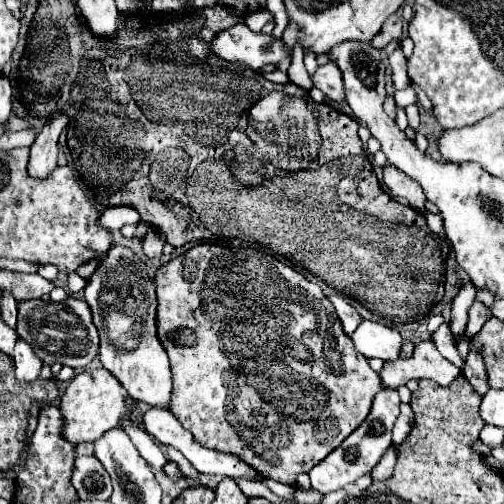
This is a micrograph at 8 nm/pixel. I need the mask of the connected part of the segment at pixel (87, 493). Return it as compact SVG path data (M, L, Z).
M78 456L74 460L70 482L82 500L110 500L112 496L110 476L94 456Z

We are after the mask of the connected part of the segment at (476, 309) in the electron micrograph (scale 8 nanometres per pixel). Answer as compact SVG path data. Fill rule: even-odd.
M474 302L468 310L468 324L466 324L466 330L464 330L464 338L472 338L482 326L484 326L484 320L488 320L492 314L488 310L488 306L484 306L482 302Z

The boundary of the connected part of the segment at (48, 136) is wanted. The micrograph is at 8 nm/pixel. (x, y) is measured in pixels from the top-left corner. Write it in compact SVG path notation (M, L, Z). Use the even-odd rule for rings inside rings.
M56 114L52 116L40 134L36 136L34 144L30 146L30 160L28 160L28 174L32 178L48 178L58 162L58 136L68 126L68 120L64 116Z

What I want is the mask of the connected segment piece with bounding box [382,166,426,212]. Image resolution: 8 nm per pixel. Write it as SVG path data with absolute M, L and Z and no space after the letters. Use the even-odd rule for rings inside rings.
M384 166L382 172L384 172L382 182L384 182L384 186L390 190L392 196L406 198L412 208L416 208L418 212L426 212L426 208L424 208L426 196L424 196L424 192L422 192L420 184L416 184L410 176L404 176L404 172L400 172L400 170L394 168L394 166Z

